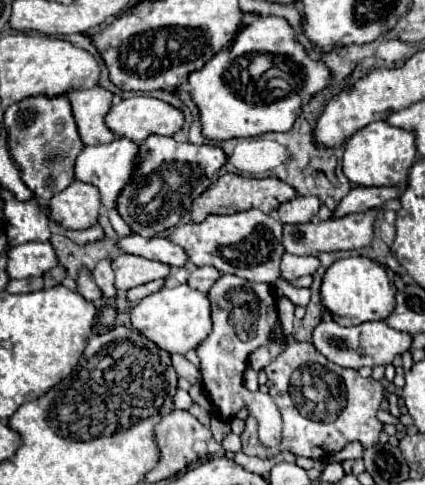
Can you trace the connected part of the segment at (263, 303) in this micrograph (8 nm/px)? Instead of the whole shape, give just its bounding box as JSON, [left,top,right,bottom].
[196,274,282,446]

